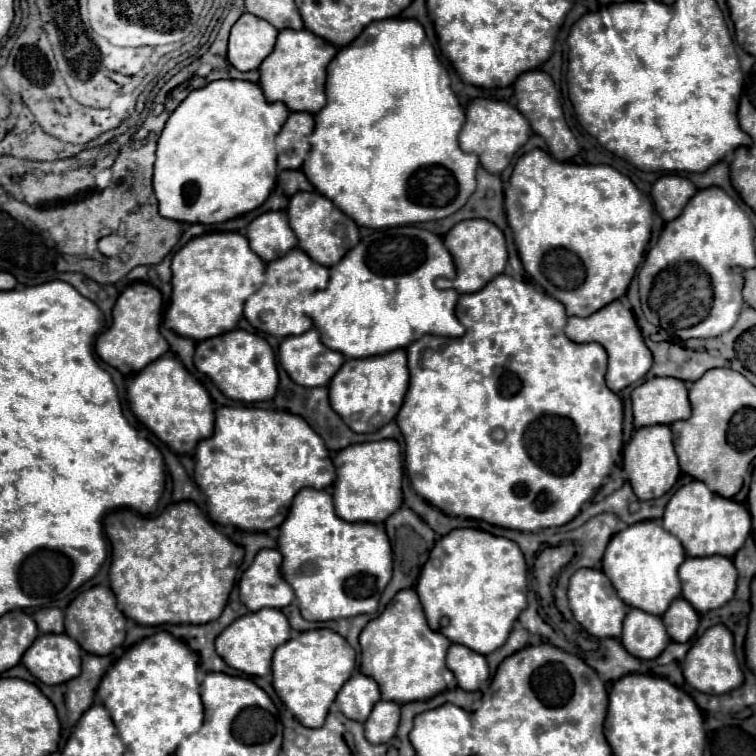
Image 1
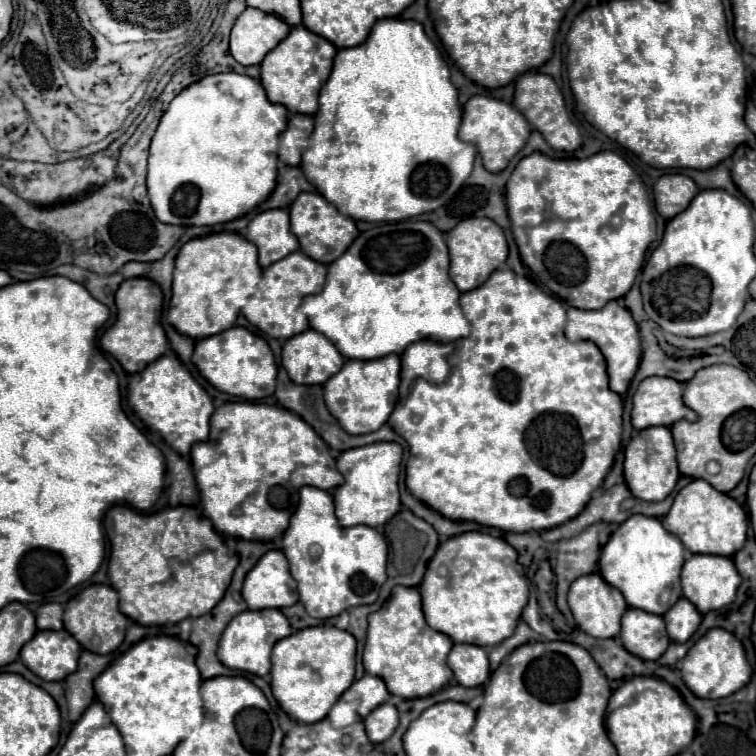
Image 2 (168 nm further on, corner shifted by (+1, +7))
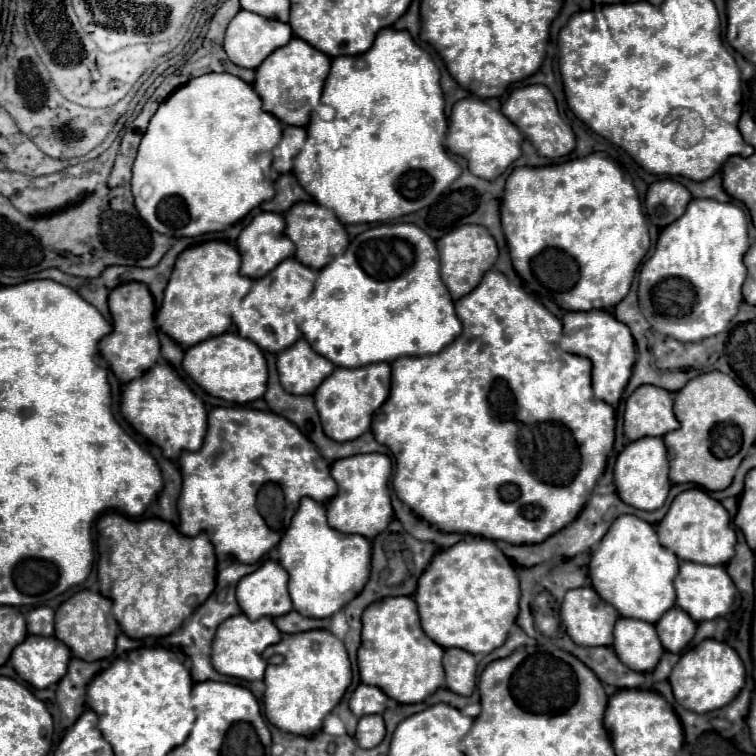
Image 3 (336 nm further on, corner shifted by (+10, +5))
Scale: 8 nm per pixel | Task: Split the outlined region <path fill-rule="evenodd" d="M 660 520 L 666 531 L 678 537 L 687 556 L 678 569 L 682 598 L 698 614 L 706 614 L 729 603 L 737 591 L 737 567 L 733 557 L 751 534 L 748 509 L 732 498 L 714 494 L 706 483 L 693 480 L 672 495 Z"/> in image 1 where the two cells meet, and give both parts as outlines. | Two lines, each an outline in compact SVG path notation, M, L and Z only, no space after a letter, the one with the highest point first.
M702 481L682 485L666 504L661 523L671 535L678 537L688 557L720 555L733 558L751 534L751 515L744 505L732 498L714 494Z
M720 555L710 557L686 557L678 569L681 582L681 596L694 607L698 614L706 614L710 610L725 606L732 600L737 591L737 567L733 558Z

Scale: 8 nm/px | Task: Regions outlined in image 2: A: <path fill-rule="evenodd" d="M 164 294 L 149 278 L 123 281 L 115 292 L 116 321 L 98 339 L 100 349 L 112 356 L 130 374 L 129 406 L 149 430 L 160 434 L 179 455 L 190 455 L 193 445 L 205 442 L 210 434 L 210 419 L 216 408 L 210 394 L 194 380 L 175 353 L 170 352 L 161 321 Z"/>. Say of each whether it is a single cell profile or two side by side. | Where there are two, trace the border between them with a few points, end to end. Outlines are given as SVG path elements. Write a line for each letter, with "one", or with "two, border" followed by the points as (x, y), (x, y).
A: two, border (169, 352), (165, 352), (148, 363), (140, 371), (130, 375)

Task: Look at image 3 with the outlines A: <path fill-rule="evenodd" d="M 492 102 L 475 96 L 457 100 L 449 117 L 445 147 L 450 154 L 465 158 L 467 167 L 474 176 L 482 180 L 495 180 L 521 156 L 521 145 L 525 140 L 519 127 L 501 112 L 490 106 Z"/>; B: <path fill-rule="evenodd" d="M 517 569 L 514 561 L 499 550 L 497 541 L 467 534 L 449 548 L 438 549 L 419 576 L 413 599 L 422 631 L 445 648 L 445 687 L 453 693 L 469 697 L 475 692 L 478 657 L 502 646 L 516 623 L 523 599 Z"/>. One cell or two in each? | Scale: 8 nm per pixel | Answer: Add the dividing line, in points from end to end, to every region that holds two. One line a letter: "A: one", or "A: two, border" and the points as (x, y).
A: one
B: two, border (445, 649), (453, 646), (461, 647), (478, 656)

